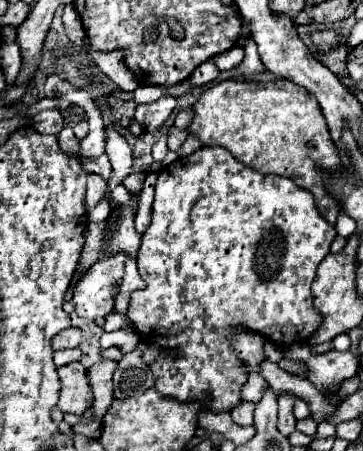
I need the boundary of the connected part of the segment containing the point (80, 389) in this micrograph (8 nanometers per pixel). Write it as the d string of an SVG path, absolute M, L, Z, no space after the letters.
M70 362L58 368L58 376L62 382L58 408L62 412L72 412L80 416L94 400L86 378L86 368L80 362Z

